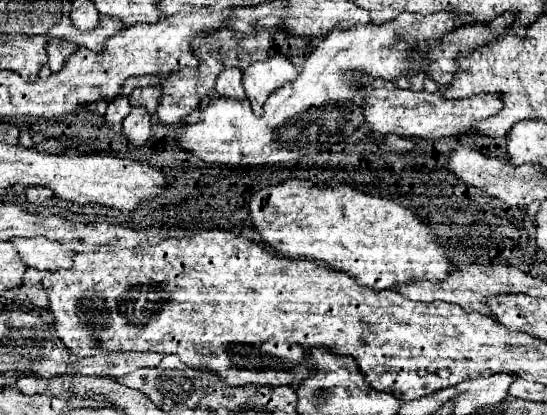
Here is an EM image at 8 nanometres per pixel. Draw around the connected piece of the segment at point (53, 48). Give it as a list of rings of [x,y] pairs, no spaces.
[[[48,41],[48,45],[46,45],[46,55],[48,55],[48,65],[50,65],[50,69],[52,69],[52,71],[58,71],[72,53],[70,53],[66,47],[58,45],[56,41]]]

